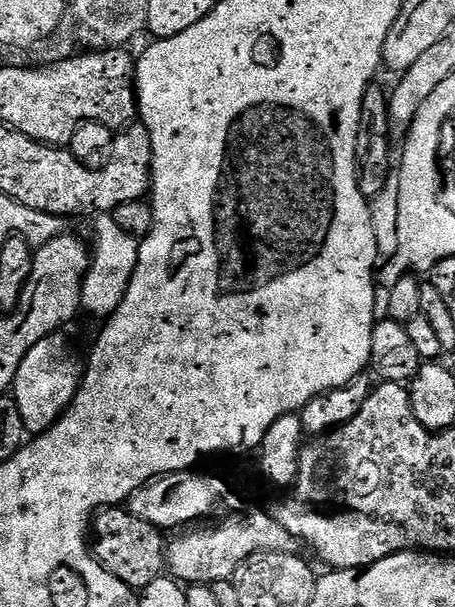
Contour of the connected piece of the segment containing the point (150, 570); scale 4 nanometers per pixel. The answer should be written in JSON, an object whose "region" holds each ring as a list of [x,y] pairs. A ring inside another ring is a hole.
{"region":[[[109,506],[97,513],[91,525],[91,547],[93,555],[100,564],[103,565],[119,582],[126,584],[128,588],[140,590],[151,586],[155,578],[163,575],[167,568],[167,539],[166,533],[162,529],[156,528],[151,522],[143,522],[143,518],[135,518],[124,507]]]}

